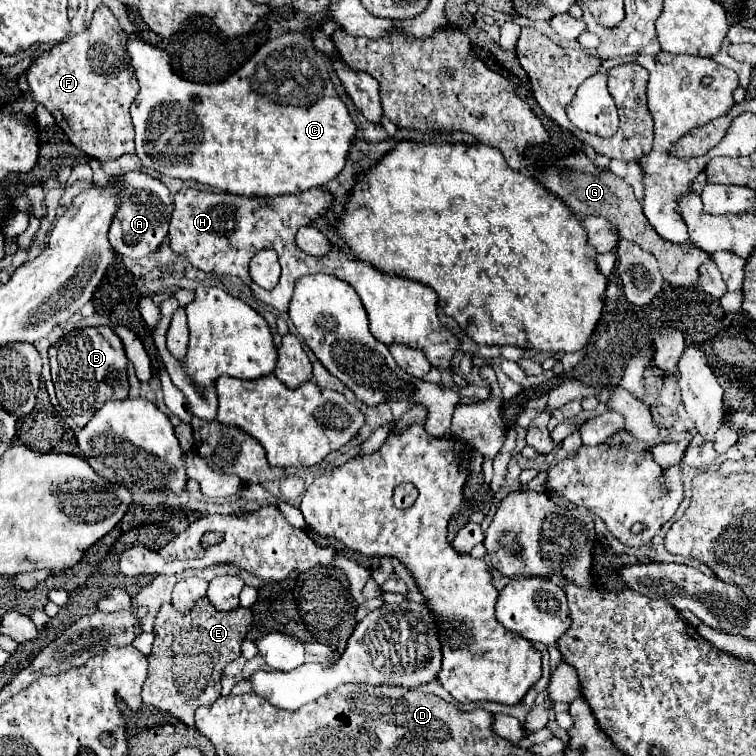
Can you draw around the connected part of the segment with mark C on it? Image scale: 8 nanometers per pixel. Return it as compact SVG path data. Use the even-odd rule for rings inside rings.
M322 22L304 32L284 32L274 40L268 40L240 70L216 84L196 84L180 78L172 72L166 52L148 46L138 36L130 38L128 56L140 84L130 114L136 130L136 156L142 166L170 178L196 180L240 196L298 194L314 186L324 186L336 178L356 140L356 124L330 80L326 62L316 54L312 34L318 26L322 26ZM282 82L292 82L300 88L296 88L298 92L292 92L294 88L282 88Z

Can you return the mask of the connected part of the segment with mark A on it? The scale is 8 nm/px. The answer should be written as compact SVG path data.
M128 172L124 178L126 180L122 186L122 196L120 196L122 204L110 226L110 244L120 256L138 260L154 252L164 242L168 234L170 214L172 214L172 200L170 200L168 188L160 180L150 178L148 174Z

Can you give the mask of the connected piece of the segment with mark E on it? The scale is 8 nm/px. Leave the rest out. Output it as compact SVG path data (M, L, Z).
M200 598L190 612L180 614L170 602L164 604L158 610L156 622L154 622L154 644L152 644L152 654L148 656L148 676L142 686L142 702L152 704L164 712L170 712L188 728L194 728L196 708L214 704L220 698L222 670L228 662L240 656L240 644L246 638L250 626L252 626L252 612L248 608L218 612L218 610L212 610L212 606L204 598Z

